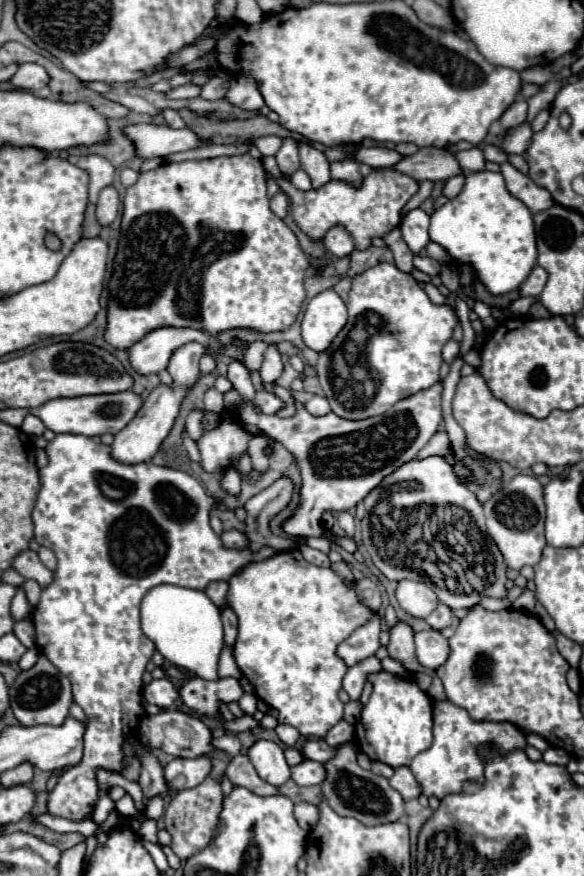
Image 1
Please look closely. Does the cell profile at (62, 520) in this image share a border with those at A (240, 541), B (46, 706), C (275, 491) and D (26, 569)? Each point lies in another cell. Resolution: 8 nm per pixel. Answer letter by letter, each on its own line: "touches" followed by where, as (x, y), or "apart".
A: touches (230, 548)
B: touches (59, 671)
C: touches (263, 546)
D: touches (50, 581)

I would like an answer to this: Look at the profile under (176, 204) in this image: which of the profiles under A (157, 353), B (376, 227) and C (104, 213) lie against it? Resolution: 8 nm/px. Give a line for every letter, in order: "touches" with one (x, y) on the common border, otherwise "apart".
A: touches (167, 326)
B: touches (265, 171)
C: touches (120, 204)

